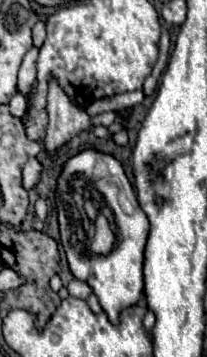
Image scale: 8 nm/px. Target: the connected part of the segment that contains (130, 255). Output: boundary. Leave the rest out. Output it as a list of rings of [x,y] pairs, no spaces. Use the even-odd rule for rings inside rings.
[[[90,149],[78,153],[62,169],[56,187],[56,207],[58,207],[62,247],[66,251],[72,275],[92,287],[108,319],[114,325],[118,325],[120,311],[130,305],[136,305],[138,299],[144,295],[142,265],[144,265],[144,247],[148,239],[148,217],[140,209],[122,165],[112,155],[106,153],[96,153]],[[100,195],[110,207],[112,215],[116,215],[116,229],[118,229],[116,237],[118,239],[122,237],[122,245],[116,245],[108,255],[90,253],[90,239],[94,233],[94,221],[98,217],[94,199],[100,199]]]

